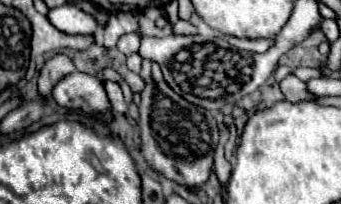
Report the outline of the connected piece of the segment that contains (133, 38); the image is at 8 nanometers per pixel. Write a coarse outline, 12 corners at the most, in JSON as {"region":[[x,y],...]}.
{"region":[[126,33],[118,39],[116,49],[124,55],[140,47],[138,33]]}

